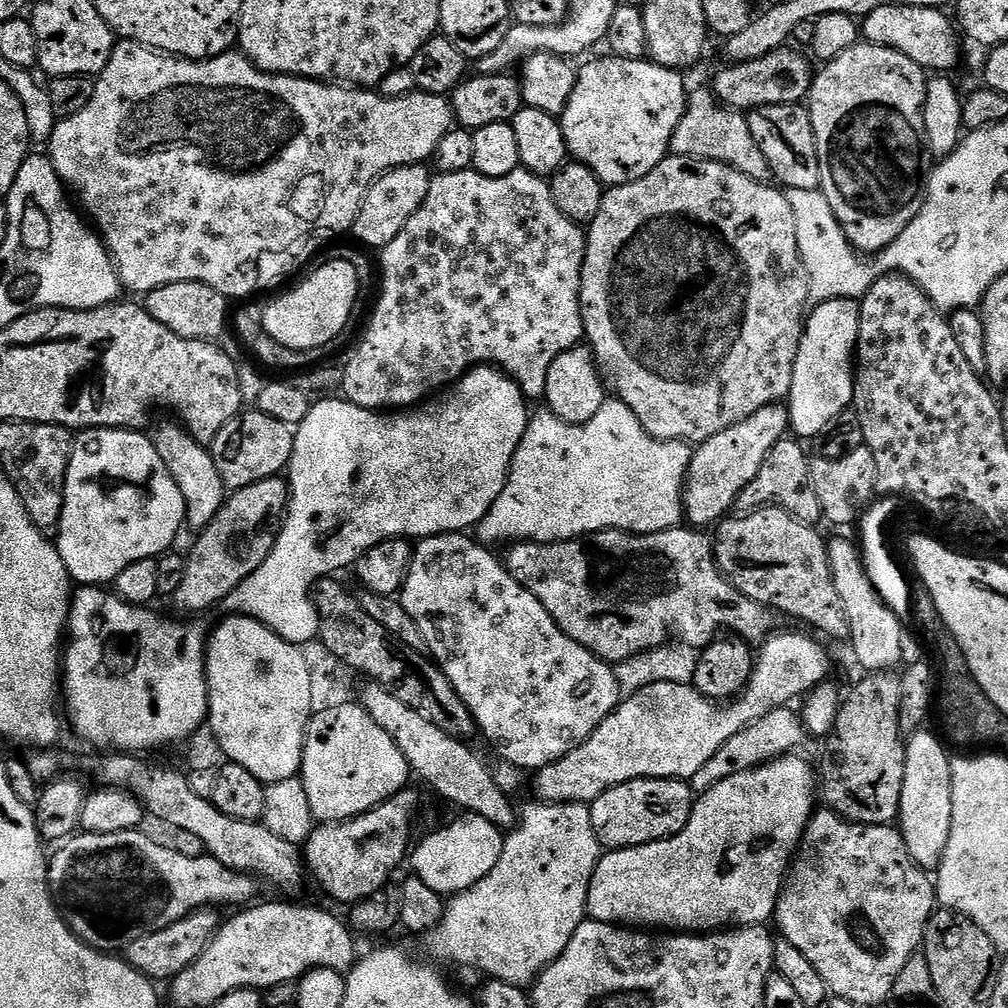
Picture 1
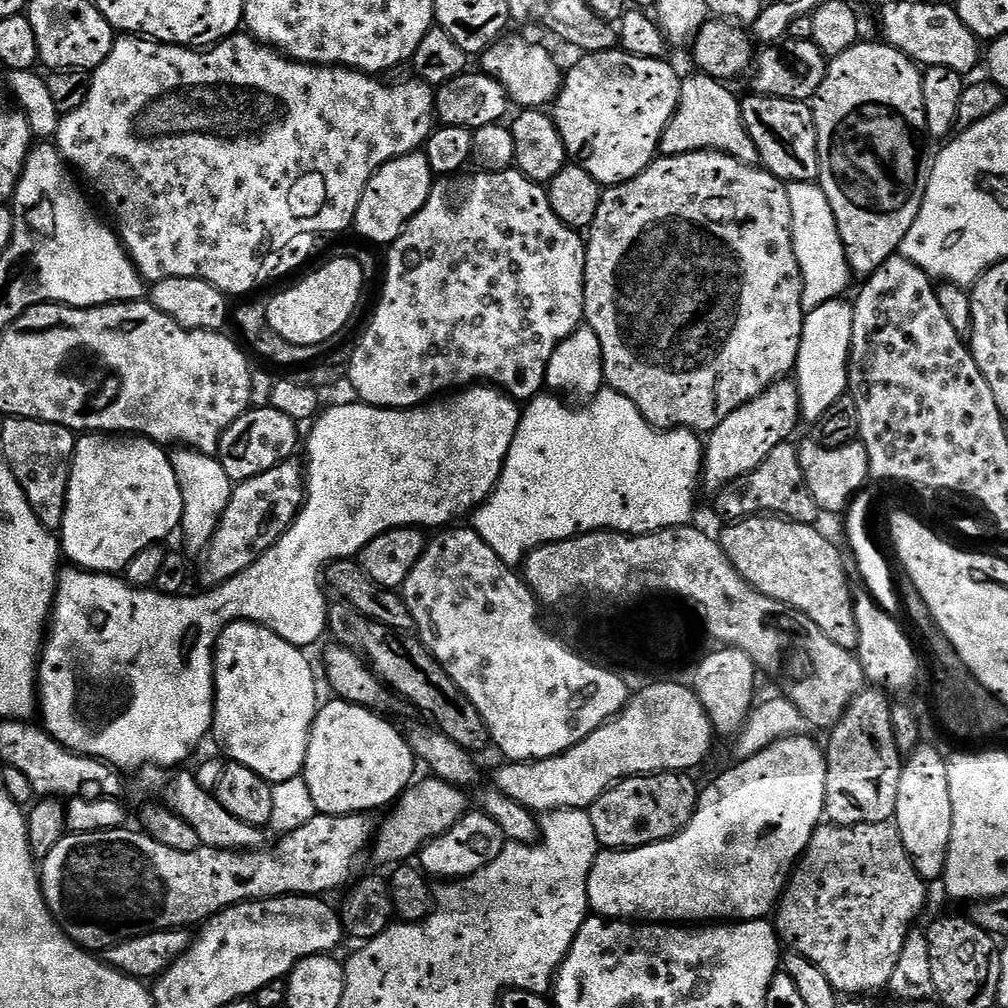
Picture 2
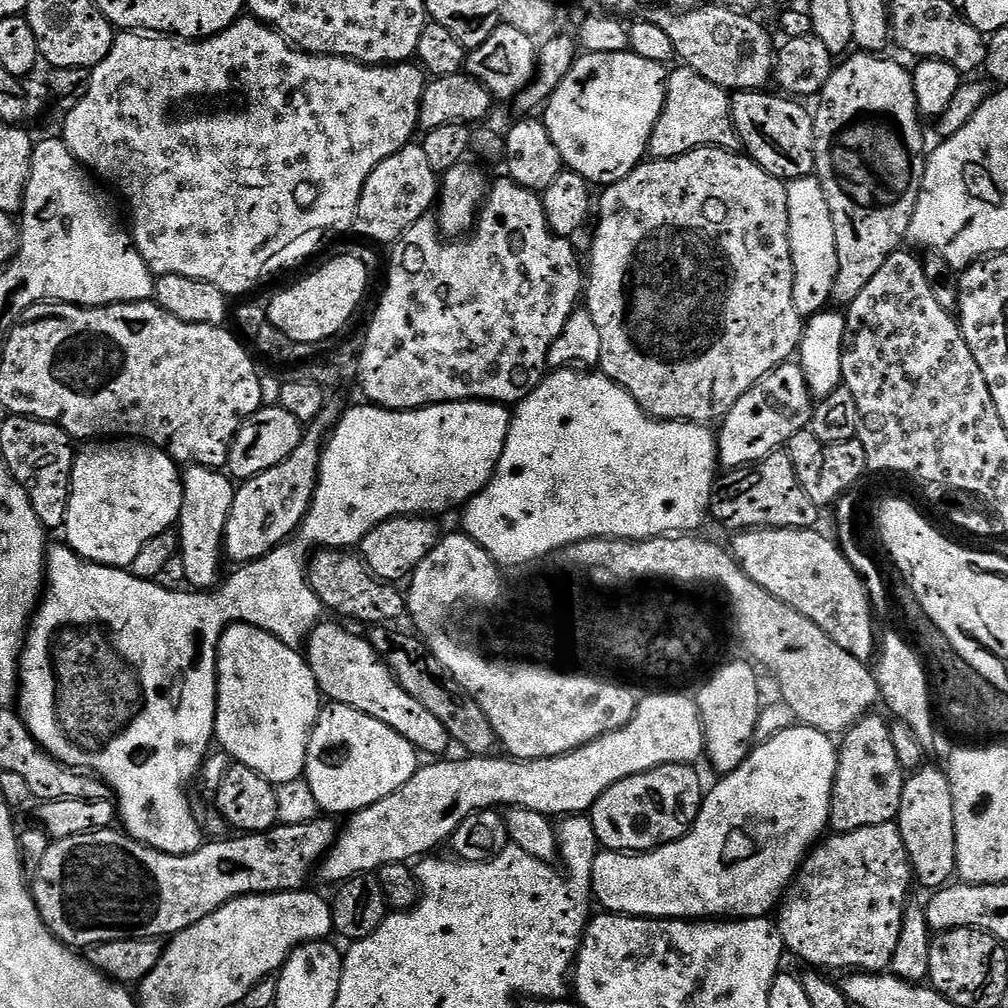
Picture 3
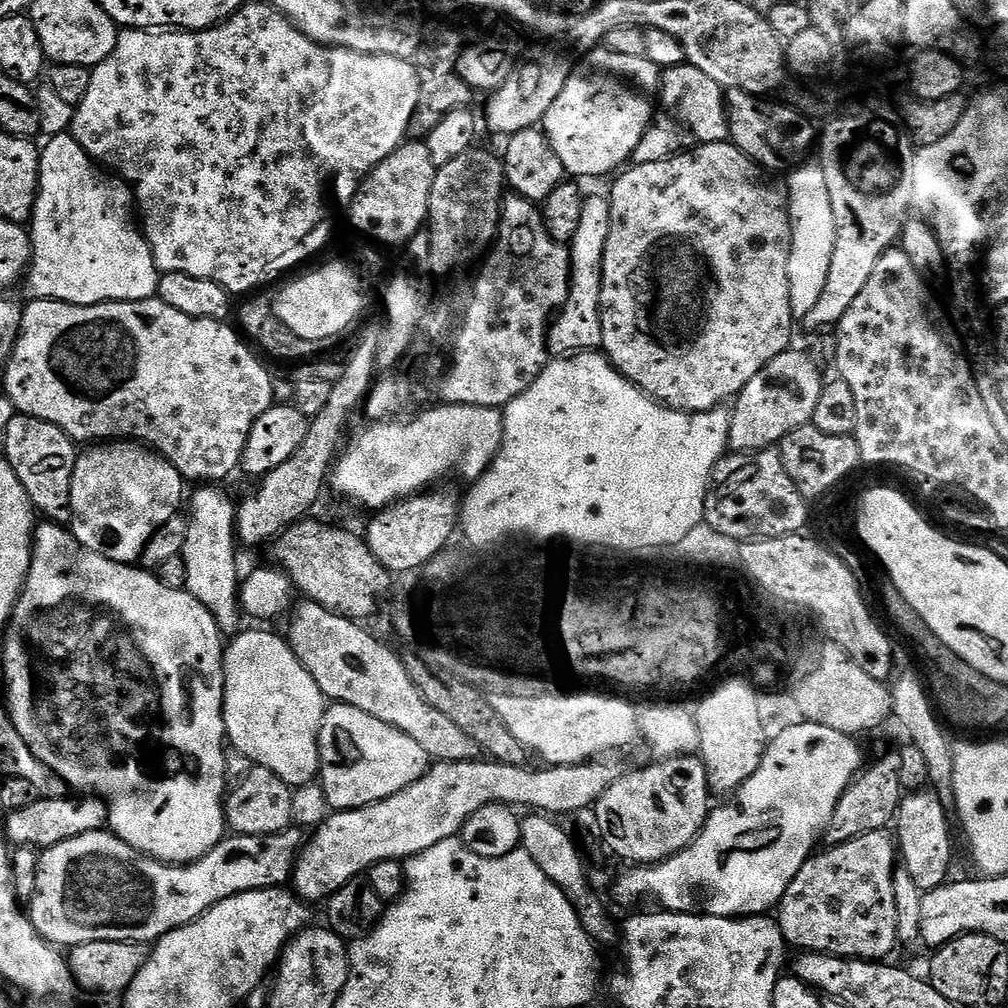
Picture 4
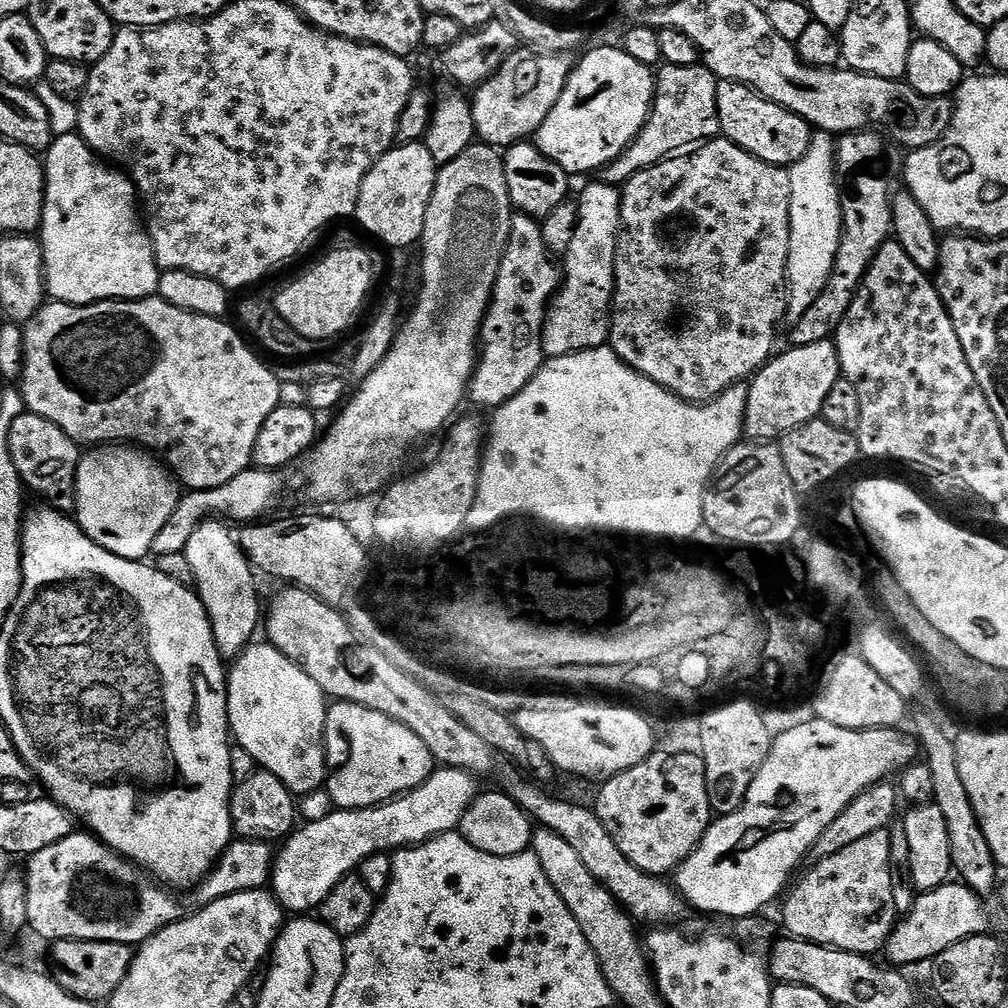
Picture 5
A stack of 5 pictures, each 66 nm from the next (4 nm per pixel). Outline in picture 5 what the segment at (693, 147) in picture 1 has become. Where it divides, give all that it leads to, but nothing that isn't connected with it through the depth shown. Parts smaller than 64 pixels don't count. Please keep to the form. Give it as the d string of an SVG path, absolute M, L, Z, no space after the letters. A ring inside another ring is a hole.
M664 64L655 73L656 95L652 97L652 111L644 128L632 139L630 146L600 169L598 176L603 183L623 186L634 174L667 160L673 154L683 153L721 135L716 101L716 75L700 64L674 66Z

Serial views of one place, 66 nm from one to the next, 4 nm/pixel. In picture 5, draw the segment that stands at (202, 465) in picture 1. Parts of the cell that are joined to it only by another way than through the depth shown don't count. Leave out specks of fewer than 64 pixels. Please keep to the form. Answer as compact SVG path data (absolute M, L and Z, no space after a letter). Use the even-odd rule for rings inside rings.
M220 518L203 520L198 530L190 534L190 542L183 552L190 562L194 591L210 618L214 642L221 657L231 662L253 643L255 636L252 635L262 624L262 604L260 608L260 596L256 593L257 573L245 558L239 539L227 527L231 528Z

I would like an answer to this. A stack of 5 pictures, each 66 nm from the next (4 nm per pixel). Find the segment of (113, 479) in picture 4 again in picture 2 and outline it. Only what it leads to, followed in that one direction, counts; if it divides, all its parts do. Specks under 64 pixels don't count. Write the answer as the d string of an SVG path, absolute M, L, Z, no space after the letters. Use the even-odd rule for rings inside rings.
M128 434L81 435L68 479L63 555L86 572L123 573L139 552L159 545L179 529L183 509L178 478L174 478L169 453L161 445Z

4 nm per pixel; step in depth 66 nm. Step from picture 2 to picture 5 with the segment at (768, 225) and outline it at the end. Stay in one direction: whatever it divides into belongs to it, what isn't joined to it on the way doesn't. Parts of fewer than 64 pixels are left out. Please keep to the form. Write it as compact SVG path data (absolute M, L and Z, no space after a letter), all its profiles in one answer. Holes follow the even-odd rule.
M717 138L709 140L699 146L693 147L687 154L673 154L668 157L667 160L658 162L654 166L650 166L646 170L642 170L638 174L634 174L634 178L630 178L622 186L620 194L620 239L616 243L616 285L614 286L614 294L612 295L612 325L608 331L608 339L610 341L610 347L618 354L618 358L622 358L622 362L626 362L631 366L635 372L641 372L646 378L650 378L654 382L658 382L658 386L662 386L668 392L673 392L676 396L681 396L683 400L689 402L707 402L715 400L716 397L722 395L722 393L728 389L732 384L738 384L747 381L749 378L756 375L774 355L774 349L772 347L776 344L776 327L783 322L784 316L786 320L786 313L788 312L788 298L790 295L790 257L792 255L792 173L788 168L779 168L777 164L771 164L770 162L762 162L762 158L754 158L754 154L750 154L746 150L742 150L734 142L725 140L723 138ZM704 218L704 224L698 226L698 232L696 230L690 230L694 228L692 220L702 220ZM710 218L716 218L716 242L712 238L712 246L716 246L716 270L710 274L710 278L706 280L700 280L696 286L692 286L692 294L686 294L684 298L680 300L664 300L666 304L656 304L660 308L656 308L656 312L652 314L652 302L624 302L624 298L618 298L618 296L624 296L624 274L626 274L626 266L630 268L630 252L632 248L630 246L642 246L642 238L648 236L648 242L654 242L658 244L658 256L660 262L656 262L658 266L658 276L654 278L654 274L650 272L650 278L648 280L648 288L656 288L656 290L662 290L662 286L680 286L682 282L688 282L692 280L692 274L694 272L700 272L708 260L706 260L706 254L704 254L704 246L702 246L702 234L710 234L710 230L706 232L700 232L702 226L710 226Z

